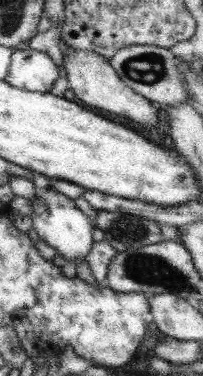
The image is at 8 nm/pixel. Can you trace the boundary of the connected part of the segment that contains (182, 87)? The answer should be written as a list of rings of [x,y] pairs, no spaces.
[[[132,44],[132,46],[117,50],[114,56],[110,58],[109,63],[114,69],[116,76],[128,88],[131,88],[136,94],[150,102],[158,102],[158,104],[170,106],[170,104],[184,103],[187,99],[186,84],[182,82],[184,67],[167,48]]]

